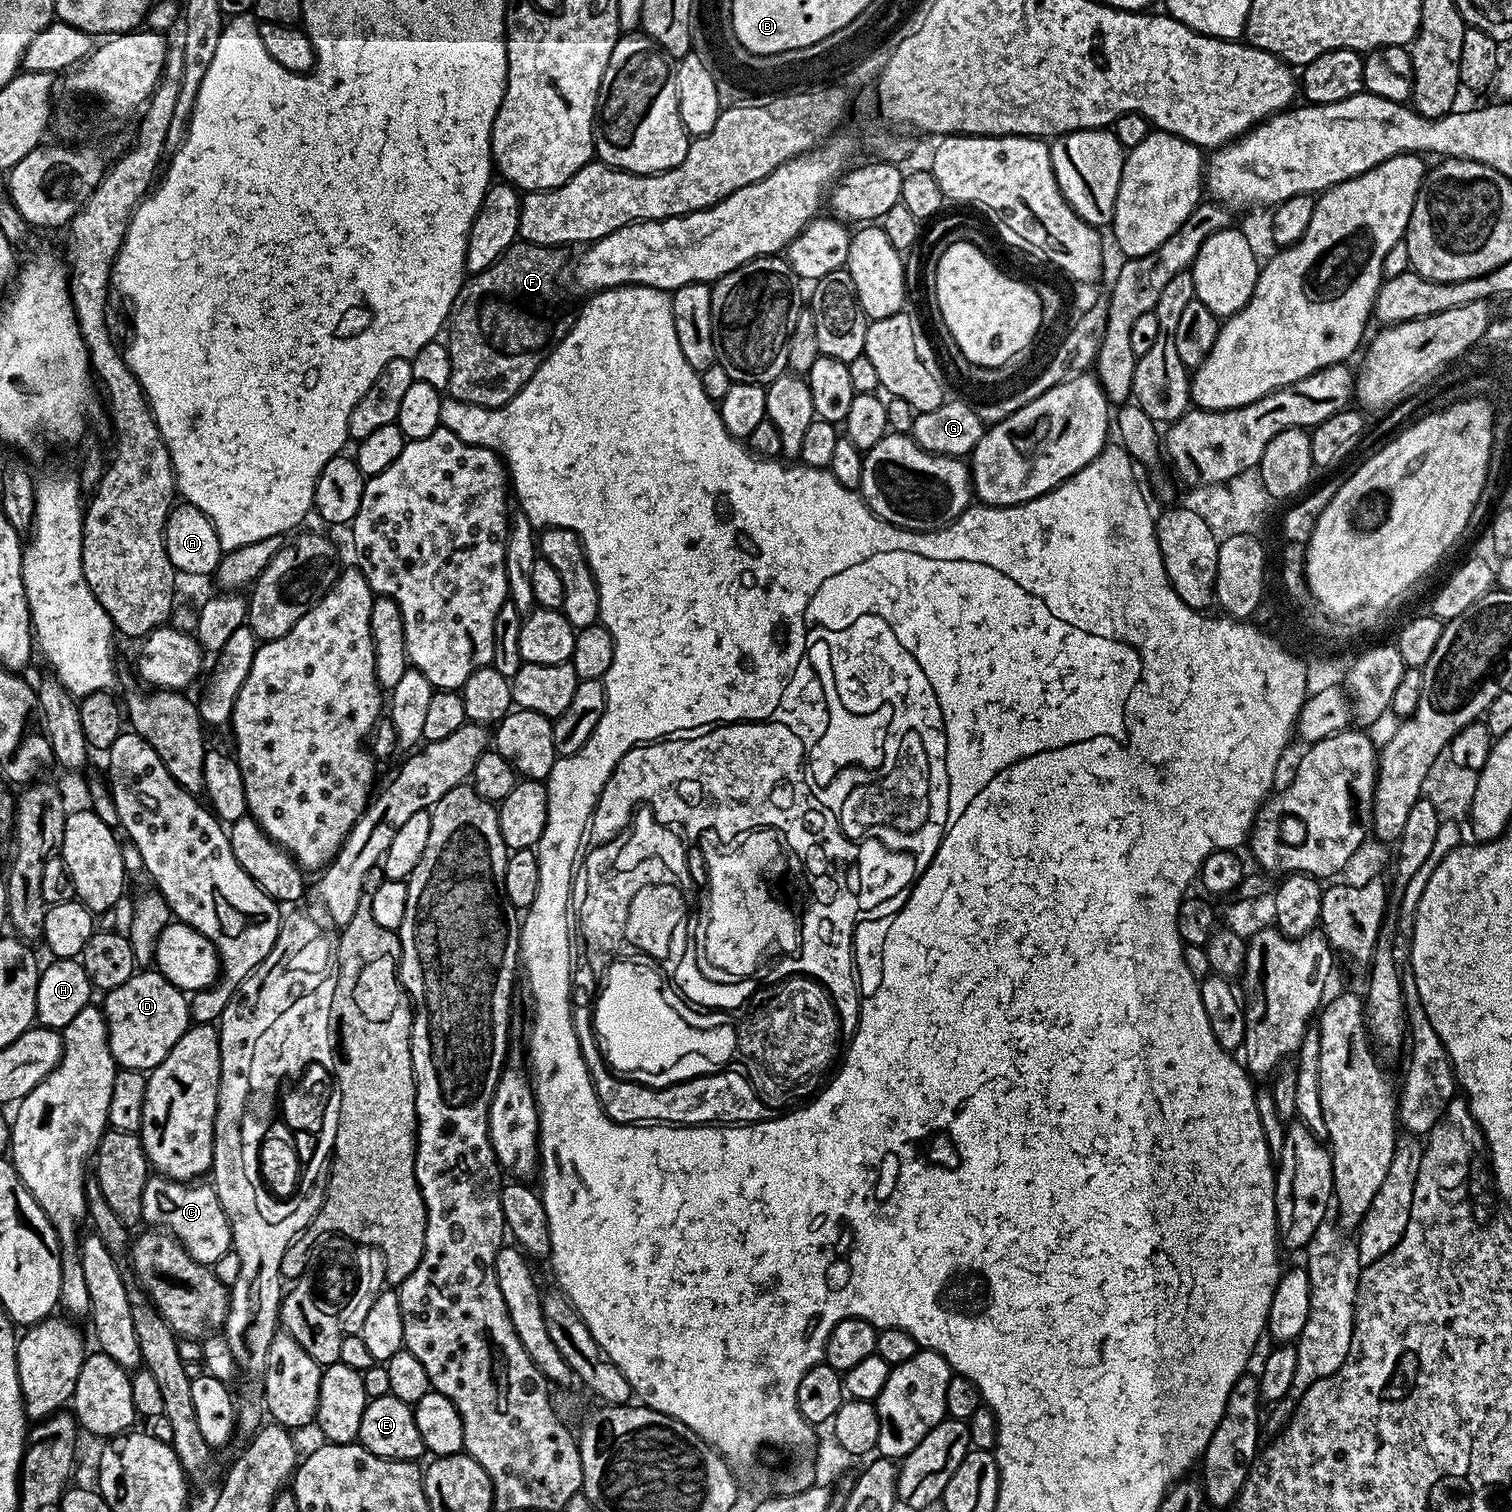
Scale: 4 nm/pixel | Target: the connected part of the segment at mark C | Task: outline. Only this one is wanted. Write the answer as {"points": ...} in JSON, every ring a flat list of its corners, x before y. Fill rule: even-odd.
{"points":[[159,1174,149,1175,142,1190,142,1220,145,1225,163,1226,167,1229,184,1245,190,1258,199,1264,215,1266,222,1254,233,1251,230,1222,227,1221,212,1186,192,1187,196,1186,170,1180]]}

